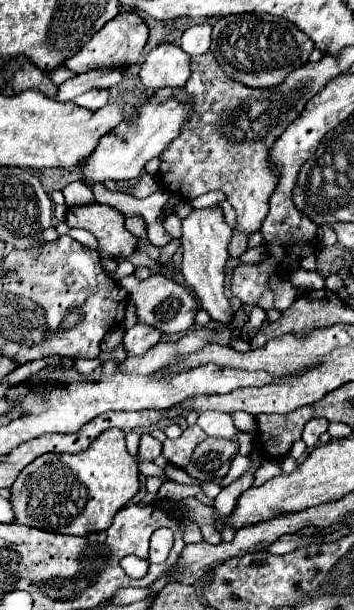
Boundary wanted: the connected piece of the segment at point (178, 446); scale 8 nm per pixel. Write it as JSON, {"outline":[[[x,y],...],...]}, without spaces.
{"outline":[[[192,425],[188,427],[178,439],[170,441],[166,439],[164,441],[164,451],[162,455],[176,467],[184,467],[190,463],[190,457],[192,457],[192,451],[196,447],[198,441],[204,441],[206,439],[206,433],[198,427],[198,425]]]}

